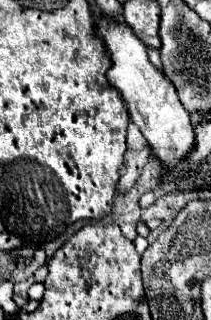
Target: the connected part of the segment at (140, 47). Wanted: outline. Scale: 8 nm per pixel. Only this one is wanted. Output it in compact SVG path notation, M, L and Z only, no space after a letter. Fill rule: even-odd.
M101 18L97 22L97 34L109 48L113 62L113 66L107 72L107 78L121 92L129 108L131 122L141 130L141 134L149 142L151 154L161 162L161 166L175 168L195 148L195 126L191 124L189 112L181 108L171 80L149 62L147 46L133 34L133 30L127 24L109 22Z

